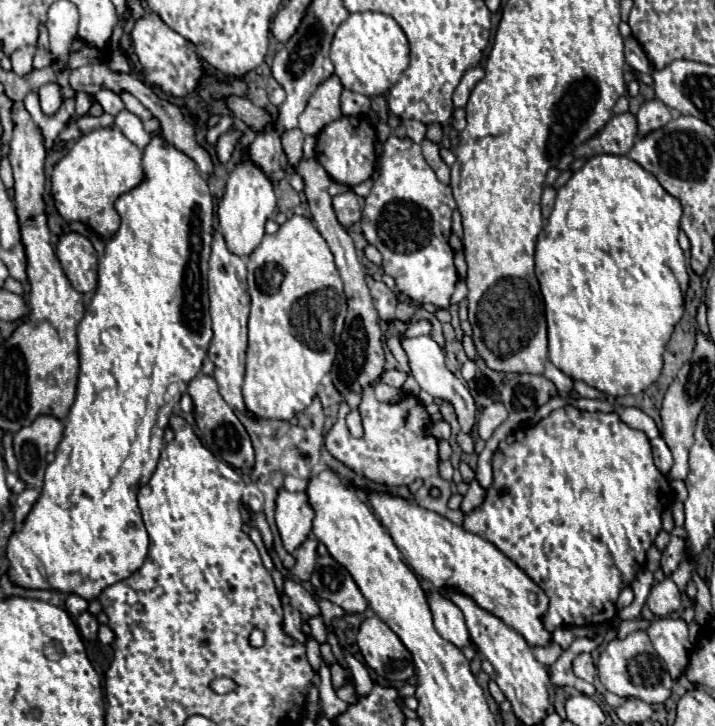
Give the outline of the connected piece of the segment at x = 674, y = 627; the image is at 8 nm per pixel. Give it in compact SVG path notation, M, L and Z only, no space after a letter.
M657 618L649 626L647 636L651 638L657 654L667 662L673 680L677 680L683 668L689 664L689 624L681 618Z

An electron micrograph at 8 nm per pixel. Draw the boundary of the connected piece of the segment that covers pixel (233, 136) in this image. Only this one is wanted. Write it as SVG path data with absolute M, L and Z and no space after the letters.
M229 130L227 134L223 134L221 138L219 138L219 142L217 142L217 156L219 156L219 160L221 162L227 162L229 158L231 158L231 152L233 152L233 148L235 148L235 142L239 140L239 132L237 130Z

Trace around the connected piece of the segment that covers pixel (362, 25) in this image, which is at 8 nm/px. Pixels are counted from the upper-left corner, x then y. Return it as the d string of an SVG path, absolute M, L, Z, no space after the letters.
M357 12L351 14L335 32L331 62L343 88L365 96L379 96L387 92L409 66L409 42L391 16L381 12Z

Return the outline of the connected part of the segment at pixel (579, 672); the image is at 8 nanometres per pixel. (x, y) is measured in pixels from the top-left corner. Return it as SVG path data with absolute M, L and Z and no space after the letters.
M579 654L573 660L573 672L575 672L577 678L593 682L593 678L595 678L595 664L593 664L591 654Z

